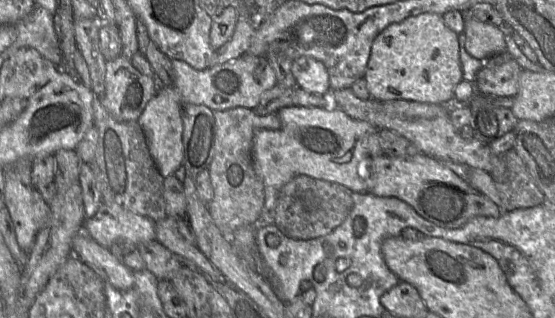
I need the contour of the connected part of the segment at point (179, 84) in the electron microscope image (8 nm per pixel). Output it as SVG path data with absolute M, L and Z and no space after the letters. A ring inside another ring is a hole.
M244 53L237 59L223 64L197 70L184 61L171 59L175 80L171 86L161 86L147 103L137 122L142 128L153 160L165 178L174 176L183 162L183 124L181 108L185 104L198 104L212 111L243 107L254 110L261 95L277 85L273 67L268 59Z

